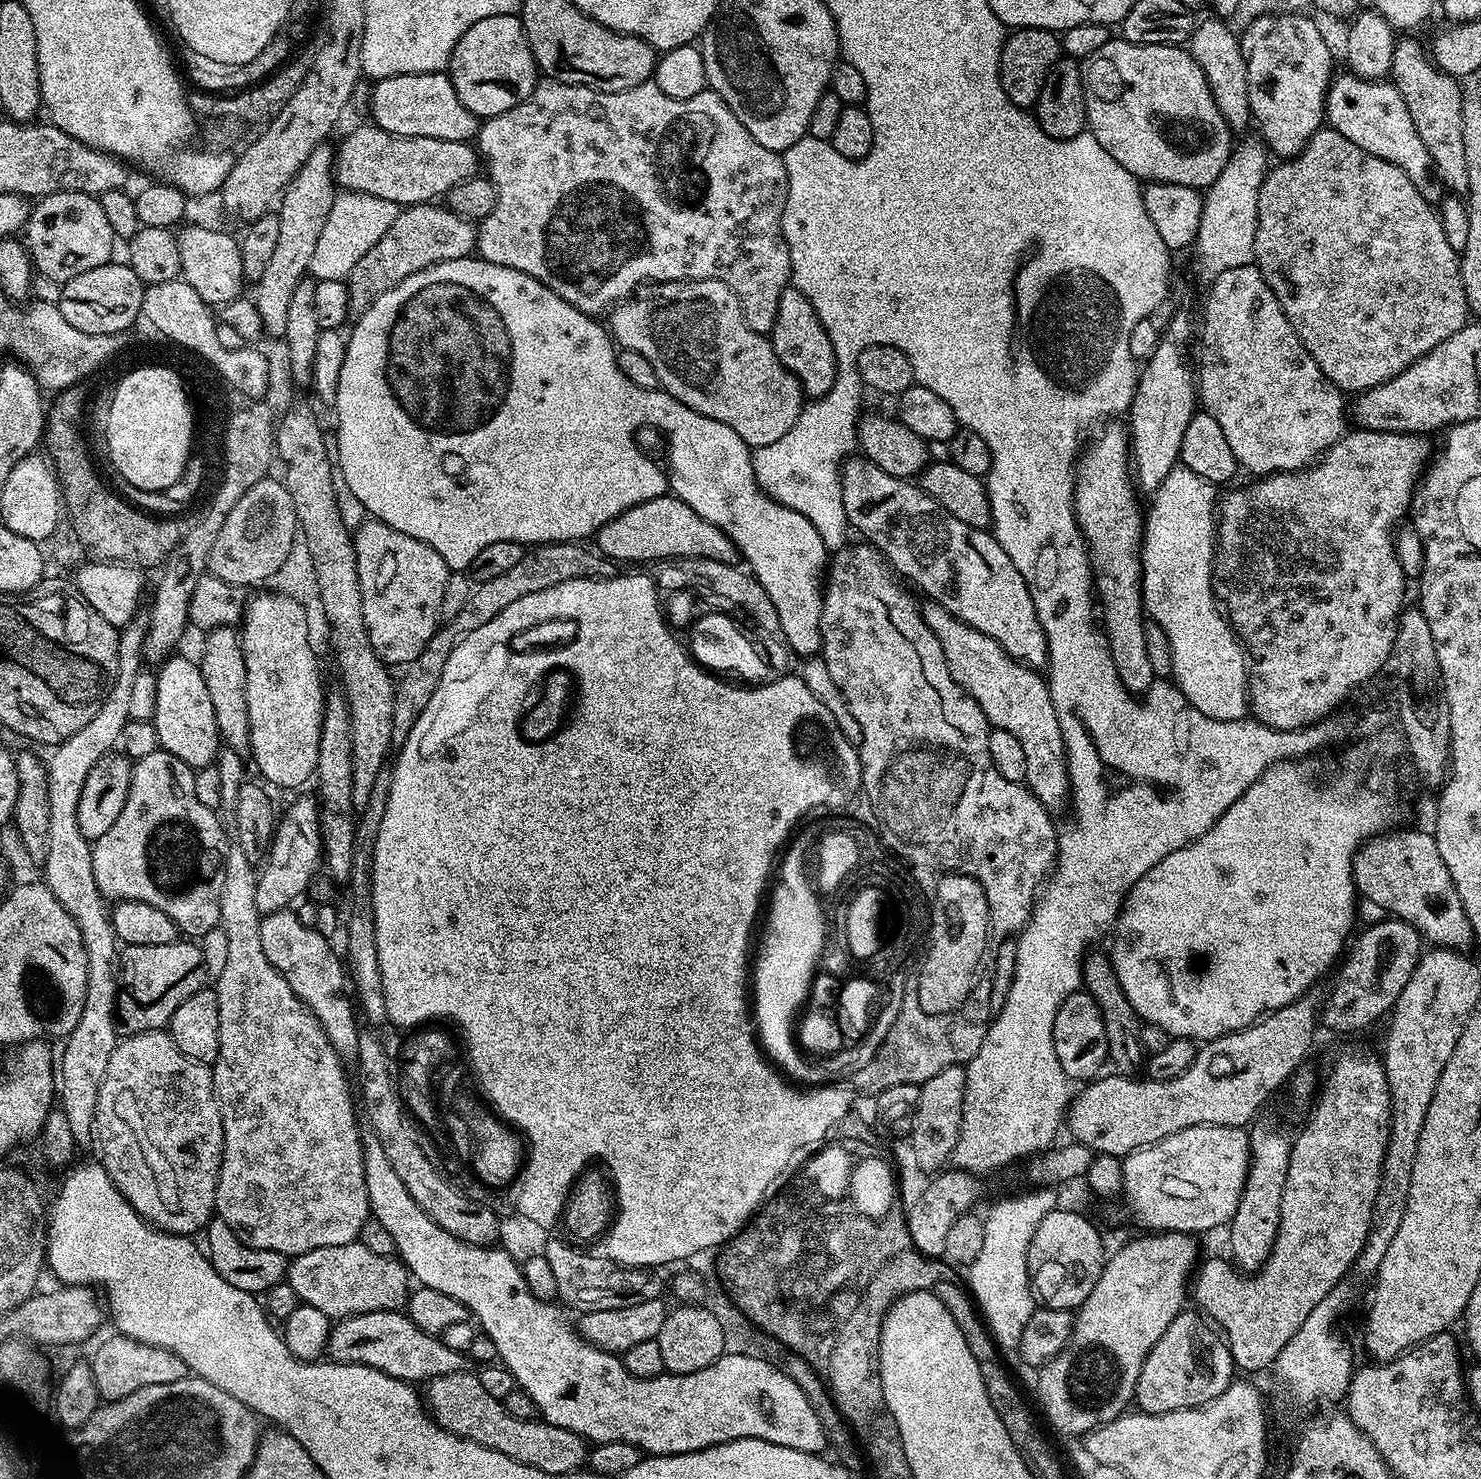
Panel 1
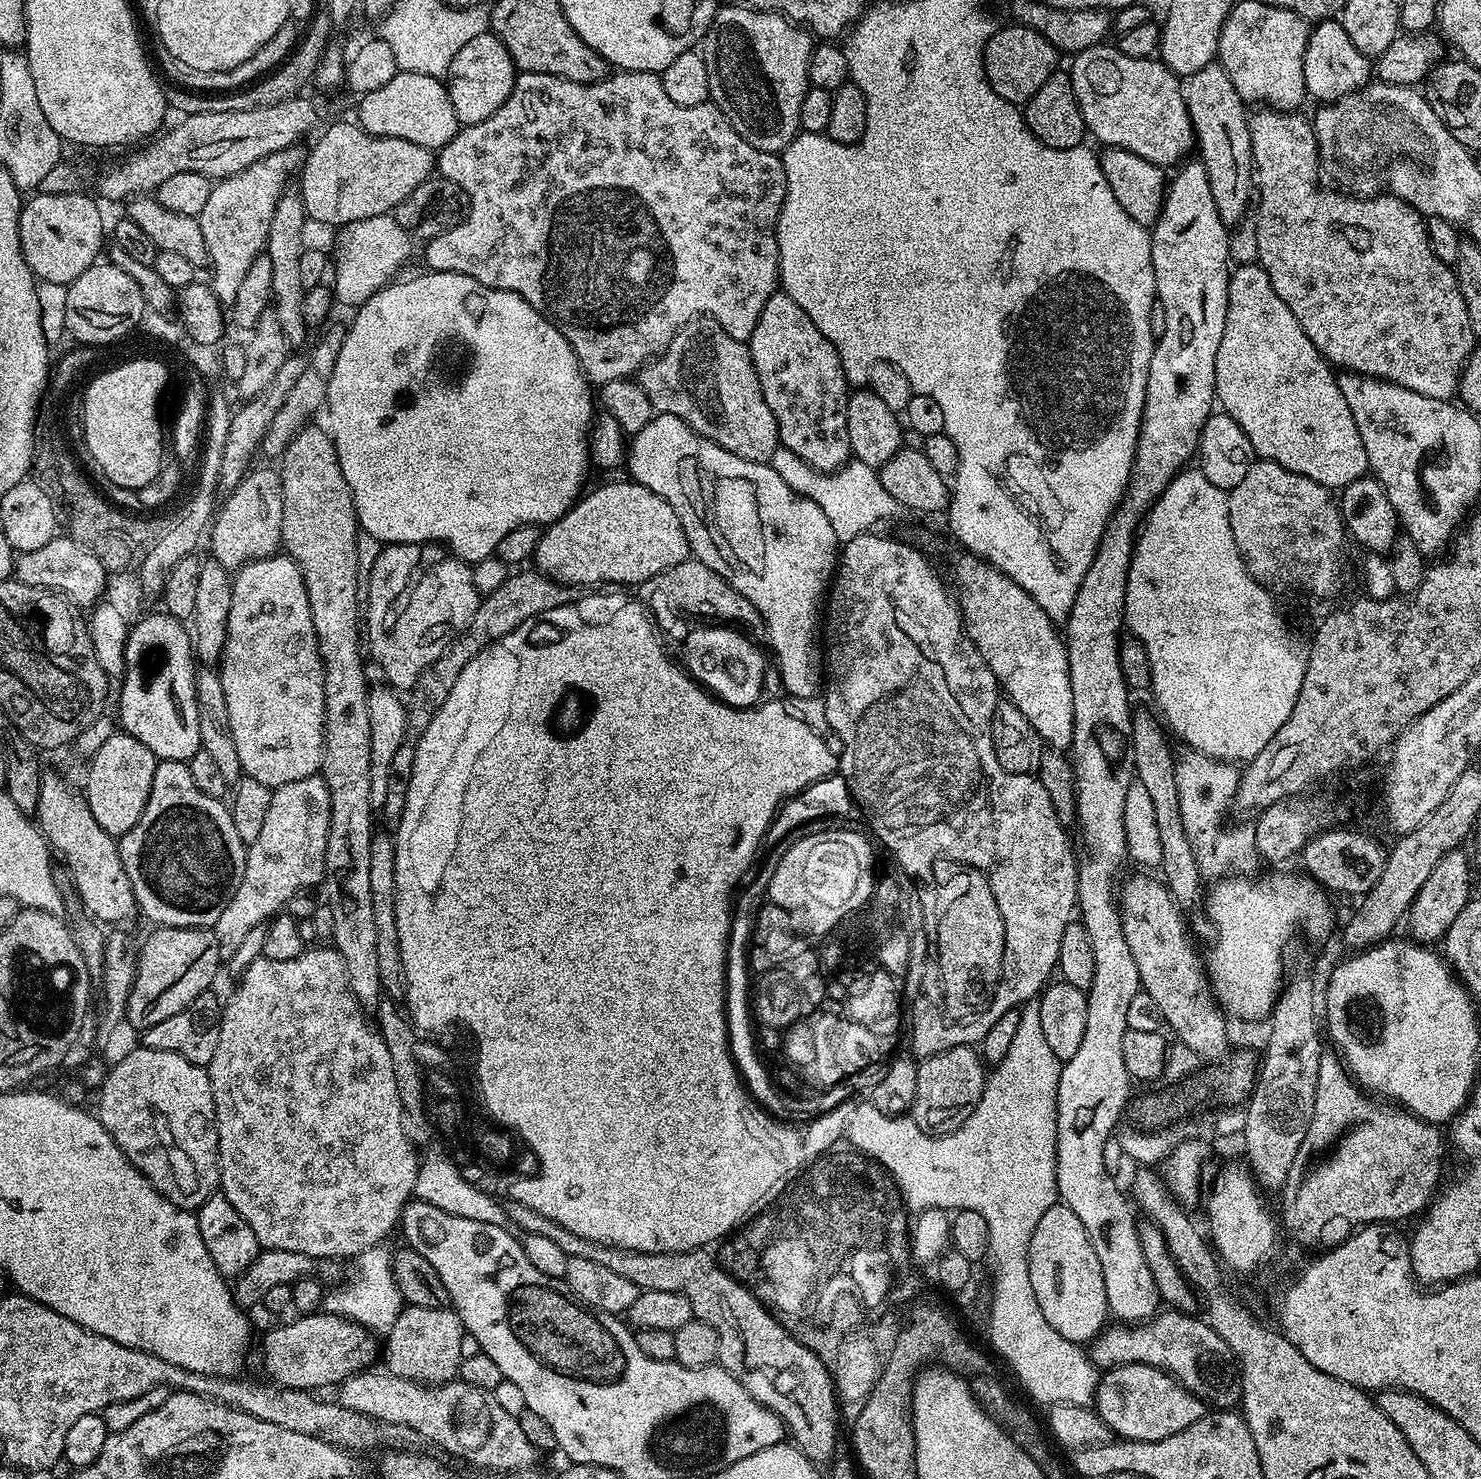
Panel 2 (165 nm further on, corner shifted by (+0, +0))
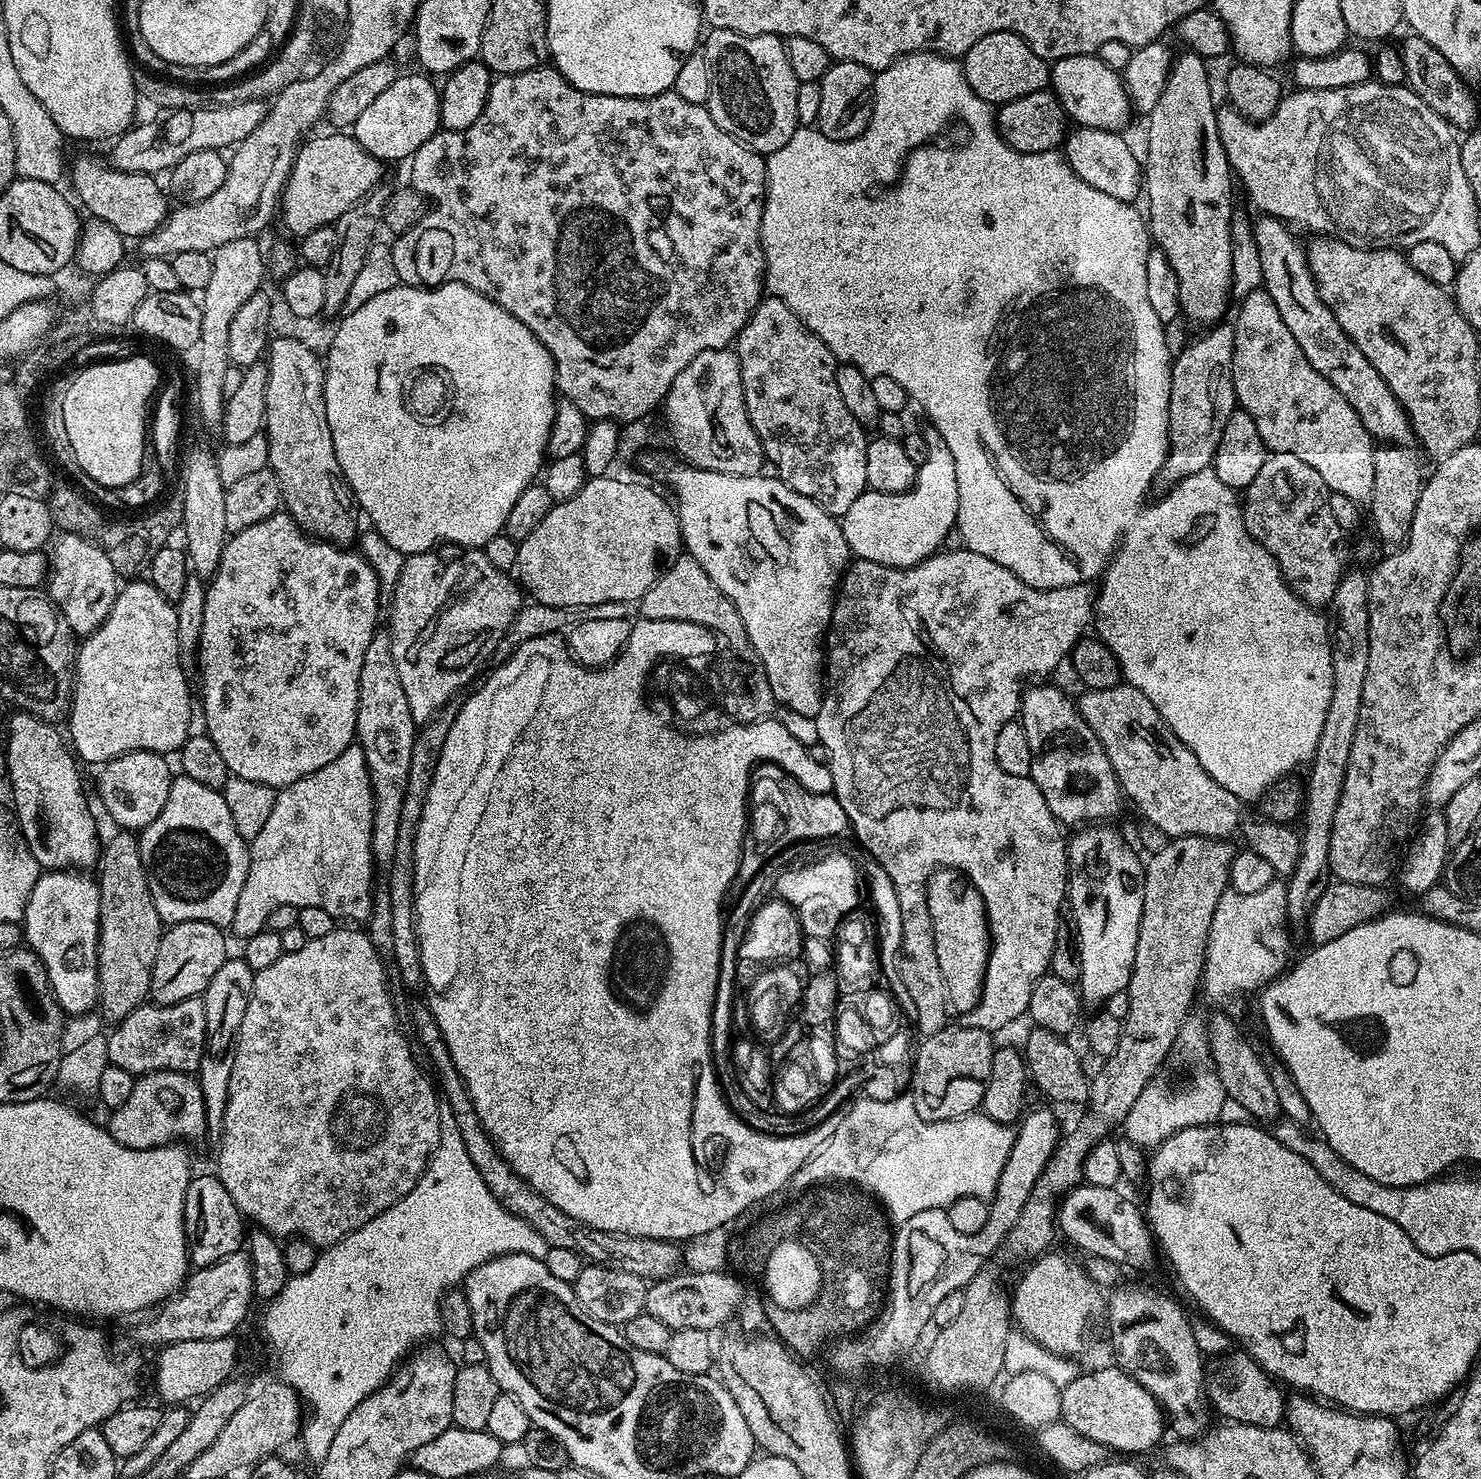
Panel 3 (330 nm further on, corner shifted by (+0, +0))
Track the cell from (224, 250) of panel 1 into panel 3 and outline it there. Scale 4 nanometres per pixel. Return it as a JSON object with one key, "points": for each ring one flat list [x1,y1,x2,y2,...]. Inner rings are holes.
{"points":[[80,156,77,158,76,161,73,162,71,161,70,164,70,180,72,176,72,188,74,191,76,191,76,196,75,199,79,201,78,199,81,200,82,203,84,203,84,208,86,211,88,211,87,215,89,217,95,218,97,220,105,220,106,222,110,222,110,226,114,226,114,230,118,230,119,232,122,233,125,238,132,238,132,236,136,236,135,238,143,238,146,236,151,236,153,232,156,231,157,228,159,228,161,222,165,220,168,216,168,213,170,211,170,203,168,204,169,197,166,195,164,197,164,192,162,189,160,189,160,184,155,175,149,174,147,172,123,172,122,170,118,170,117,168,109,166,107,163,104,164,100,160,95,160,94,157,92,156]]}

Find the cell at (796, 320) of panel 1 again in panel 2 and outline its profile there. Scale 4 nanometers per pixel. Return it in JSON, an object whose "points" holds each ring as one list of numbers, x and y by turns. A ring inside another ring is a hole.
{"points":[[777,290,762,306,758,326,747,340,754,370,770,414,778,422,783,447,819,472,835,472,847,464,852,451,846,434,846,406,850,395,840,351,810,322,806,310,783,290]]}

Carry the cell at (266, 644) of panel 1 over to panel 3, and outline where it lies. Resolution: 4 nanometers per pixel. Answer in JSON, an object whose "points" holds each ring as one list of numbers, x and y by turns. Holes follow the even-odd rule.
{"points":[[278,510,270,518,266,518,262,522,254,522,254,526,250,526,241,532,233,532,229,535,228,540,224,543,222,550,222,560,218,562,218,570,207,581,207,592,205,594,205,609,203,611,202,632,198,655,198,677,200,676,200,696,198,692,198,700,204,703,204,728,203,731,212,739,214,746,218,746,222,758,226,761,229,773,238,778,250,778,250,782,262,782,266,786,274,789,285,788,288,784,298,782,298,778,306,778,306,774,314,774,314,770,322,770,322,766,326,766,326,762,334,762,334,758,338,758,342,754,342,750,346,750,356,740,356,719,358,718,358,682,362,678,362,658,366,658,366,646,370,646,370,638,378,630,376,619,380,616,380,599,382,593,380,591,379,578,376,577,374,570,368,565,364,557,359,551,353,552,344,546,327,543,323,540,317,540,302,531,294,522,294,518,283,510]]}

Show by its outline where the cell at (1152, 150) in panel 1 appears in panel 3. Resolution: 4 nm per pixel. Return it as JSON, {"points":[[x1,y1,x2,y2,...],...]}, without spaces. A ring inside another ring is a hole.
{"points":[[1094,54,1055,61,1050,68,1050,88,1062,102,1069,121,1079,127,1120,132,1127,126,1128,119,1134,116,1132,101,1124,89,1121,73,1110,70,1110,66]]}

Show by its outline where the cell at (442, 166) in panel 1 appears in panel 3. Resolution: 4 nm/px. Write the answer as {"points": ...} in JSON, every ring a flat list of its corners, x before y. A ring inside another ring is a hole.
{"points":[[328,130,325,136,315,136,301,143,278,205,279,215,284,215,285,226,296,238,327,224,335,225,337,218,364,199,384,176,382,161,362,150,356,137,347,131]]}

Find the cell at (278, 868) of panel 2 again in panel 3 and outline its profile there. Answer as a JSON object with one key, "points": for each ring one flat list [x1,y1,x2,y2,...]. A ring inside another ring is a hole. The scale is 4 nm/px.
{"points":[[353,742,349,748,342,750,334,762,326,762,322,770,314,770,314,774,306,774,306,778,298,778,298,782,288,784,285,788,279,789,274,802,274,811,270,813,270,818,266,826,250,842,248,850,248,873,246,882,242,882,242,894,238,894,238,906,234,906,234,918,230,925,230,931,239,938,247,938,258,934,267,929,267,919,278,906,294,906,296,908,305,908,306,906,318,906,318,910,326,910,338,922,360,922,356,920,367,921,372,915,374,907,374,853,372,850,372,823,376,817,376,793,372,790,372,775,368,772,368,763,364,757,364,752,359,743]]}

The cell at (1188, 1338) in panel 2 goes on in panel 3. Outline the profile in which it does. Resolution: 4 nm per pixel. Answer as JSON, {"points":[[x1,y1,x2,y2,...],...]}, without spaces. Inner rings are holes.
{"points":[[1232,1350,1209,1359,1204,1370,1204,1395,1213,1413,1228,1422,1279,1428,1286,1420,1286,1392,1261,1368,1253,1356,1243,1350]]}

